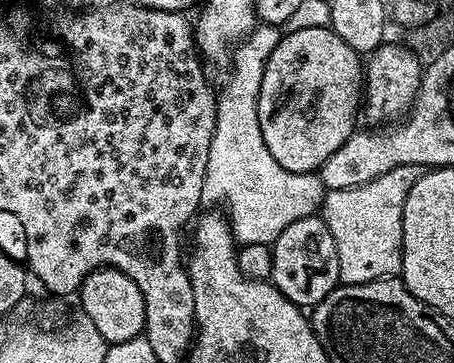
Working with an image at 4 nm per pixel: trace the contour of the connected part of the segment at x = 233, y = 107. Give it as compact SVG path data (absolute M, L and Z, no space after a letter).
M256 23L255 29L248 36L243 37L238 44L234 45L233 51L229 56L229 65L231 64L231 73L227 76L227 81L220 87L217 92L215 101L215 129L213 130L213 142L209 142L209 162L205 166L205 182L201 186L201 198L203 204L207 206L219 206L215 204L224 204L227 207L225 211L226 219L231 226L231 233L235 235L236 241L240 245L244 244L274 244L275 240L281 234L281 230L285 230L285 226L289 226L293 222L297 222L301 218L309 218L316 215L323 204L323 212L321 218L329 226L329 234L333 234L333 242L337 242L337 258L339 259L339 278L345 284L364 284L365 282L373 282L374 280L385 280L395 278L402 273L403 270L403 207L405 206L405 198L409 194L409 190L413 186L413 182L421 174L420 165L402 164L394 168L392 172L387 172L383 176L378 176L373 182L365 182L356 188L346 188L345 190L330 190L326 193L327 197L323 200L325 189L323 183L319 181L315 172L290 172L285 170L285 166L281 166L281 162L277 162L277 158L273 158L273 154L269 154L269 146L265 146L265 138L261 138L261 122L257 118L257 102L261 94L261 78L265 76L265 62L269 62L269 54L273 54L273 50L277 50L281 39L281 32L276 25Z

